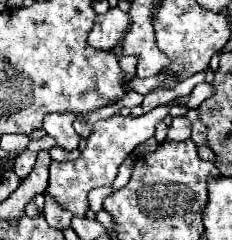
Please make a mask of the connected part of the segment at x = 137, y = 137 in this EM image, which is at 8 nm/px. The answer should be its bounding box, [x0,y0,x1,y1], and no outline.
[44,83,214,217]

